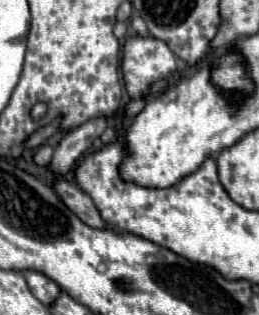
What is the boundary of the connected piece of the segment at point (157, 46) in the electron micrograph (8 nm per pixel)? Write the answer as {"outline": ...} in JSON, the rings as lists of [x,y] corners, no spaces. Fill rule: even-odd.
{"outline":[[[131,36],[123,44],[123,80],[131,98],[139,98],[157,78],[177,70],[177,58],[163,40],[153,36]]]}

